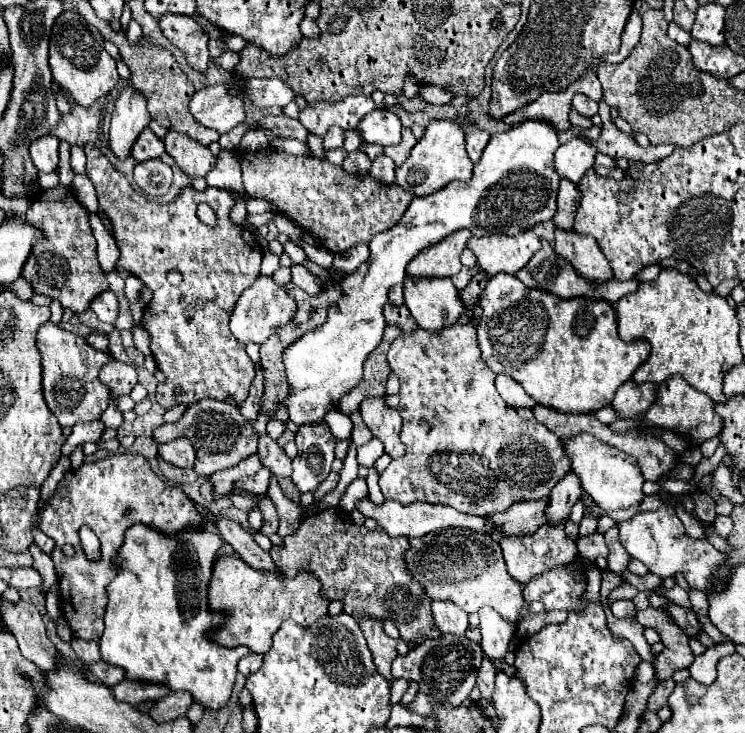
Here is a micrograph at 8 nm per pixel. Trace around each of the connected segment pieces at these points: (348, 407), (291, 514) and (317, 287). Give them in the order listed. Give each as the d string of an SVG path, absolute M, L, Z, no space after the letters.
M387 326L385 334L383 334L383 342L381 346L377 346L375 352L371 352L365 360L365 368L363 368L363 378L361 382L339 400L337 410L343 412L345 416L351 416L353 412L359 410L359 404L370 396L380 397L386 394L386 382L391 368L389 362L385 358L389 344L401 336L401 330L397 326Z
M271 474L267 494L269 494L269 498L275 502L277 512L279 512L279 532L277 532L277 534L279 534L279 536L287 536L287 534L291 534L293 530L299 528L299 522L303 520L303 512L301 512L299 504L291 502L291 500L285 496L285 492L283 492L277 484L279 484L279 482L277 482L277 476Z
M293 264L291 266L291 282L305 290L309 296L315 296L321 292L321 280L319 276L315 276L313 272L309 272L305 266L299 266L299 264Z

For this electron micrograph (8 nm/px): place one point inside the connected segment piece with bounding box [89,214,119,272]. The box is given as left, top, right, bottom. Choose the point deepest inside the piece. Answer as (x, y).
(106, 248)

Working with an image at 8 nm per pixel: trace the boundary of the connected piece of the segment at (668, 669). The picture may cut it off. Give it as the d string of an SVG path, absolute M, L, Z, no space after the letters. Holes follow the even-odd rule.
M651 626L661 634L661 642L665 650L655 660L655 674L659 680L669 680L675 670L689 668L693 662L693 654L689 650L689 638L679 630L679 626ZM681 634L681 636L679 636Z

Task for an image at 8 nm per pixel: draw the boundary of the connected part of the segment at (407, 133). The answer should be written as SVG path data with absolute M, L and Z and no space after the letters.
M405 128L403 130L403 140L397 144L397 146L387 146L385 150L383 150L383 154L387 154L397 166L401 166L403 162L405 162L405 158L409 156L409 152L411 152L411 148L415 146L415 136L413 136L413 132L409 130L409 128Z

